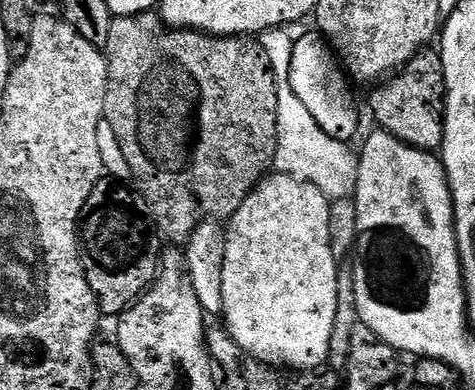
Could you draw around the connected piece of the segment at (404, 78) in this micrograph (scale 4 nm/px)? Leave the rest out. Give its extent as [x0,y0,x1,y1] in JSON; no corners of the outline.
[368,49,444,152]

